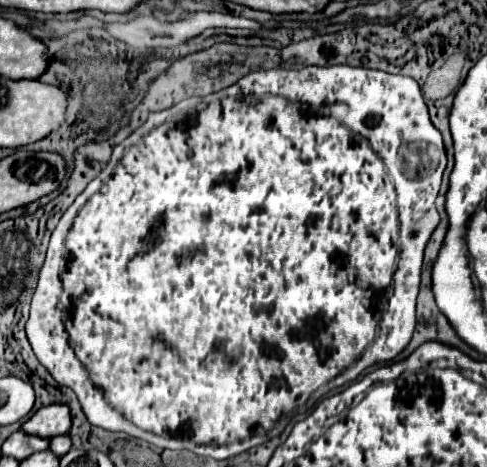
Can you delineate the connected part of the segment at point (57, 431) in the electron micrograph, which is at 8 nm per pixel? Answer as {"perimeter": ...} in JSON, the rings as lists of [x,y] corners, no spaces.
{"perimeter":[[[53,403],[35,411],[33,417],[21,425],[21,431],[43,437],[43,439],[51,439],[55,435],[65,435],[69,427],[71,427],[69,407]]]}

